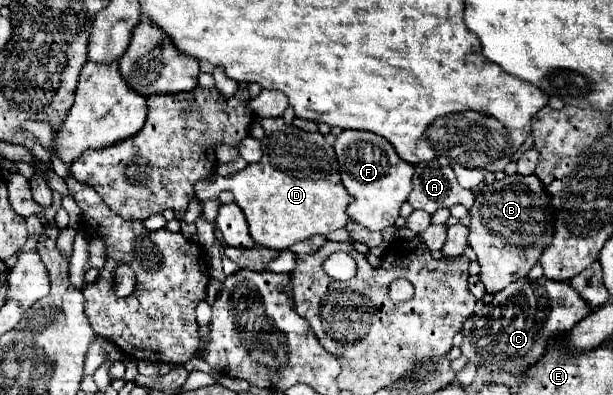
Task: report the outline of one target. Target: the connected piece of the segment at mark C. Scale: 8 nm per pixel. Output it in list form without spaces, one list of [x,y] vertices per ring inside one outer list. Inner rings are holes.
[[[544,276],[538,280],[520,278],[496,294],[492,304],[484,306],[464,322],[462,354],[476,366],[486,366],[488,370],[524,374],[524,370],[536,364],[542,356],[546,340],[566,334],[592,310],[594,306],[588,306],[568,282],[556,282]]]

